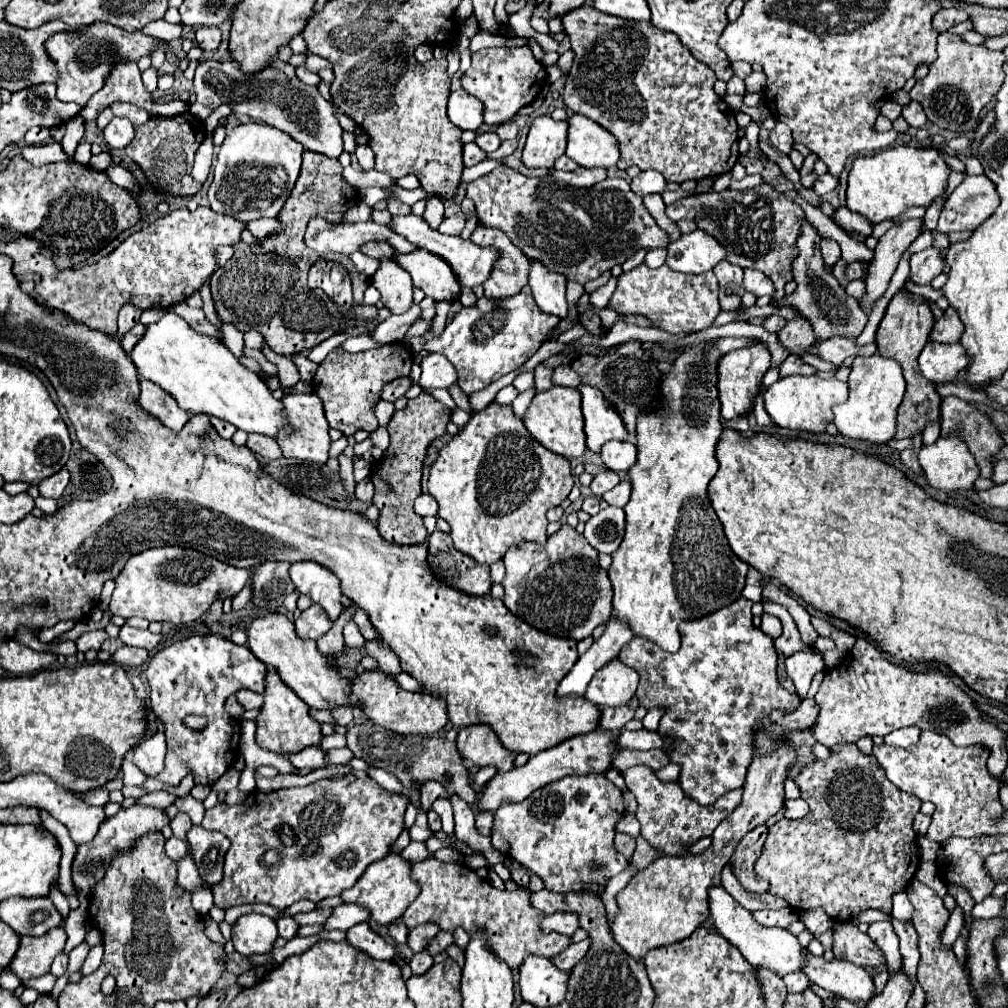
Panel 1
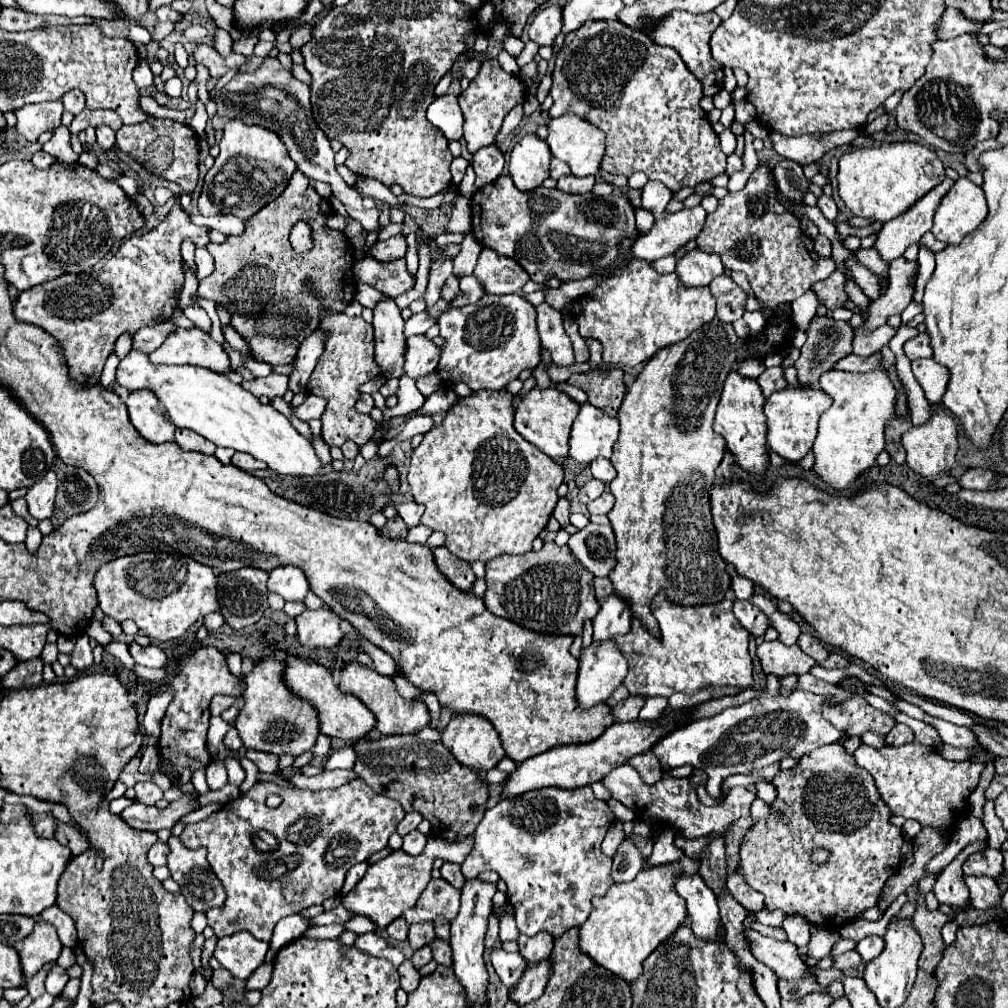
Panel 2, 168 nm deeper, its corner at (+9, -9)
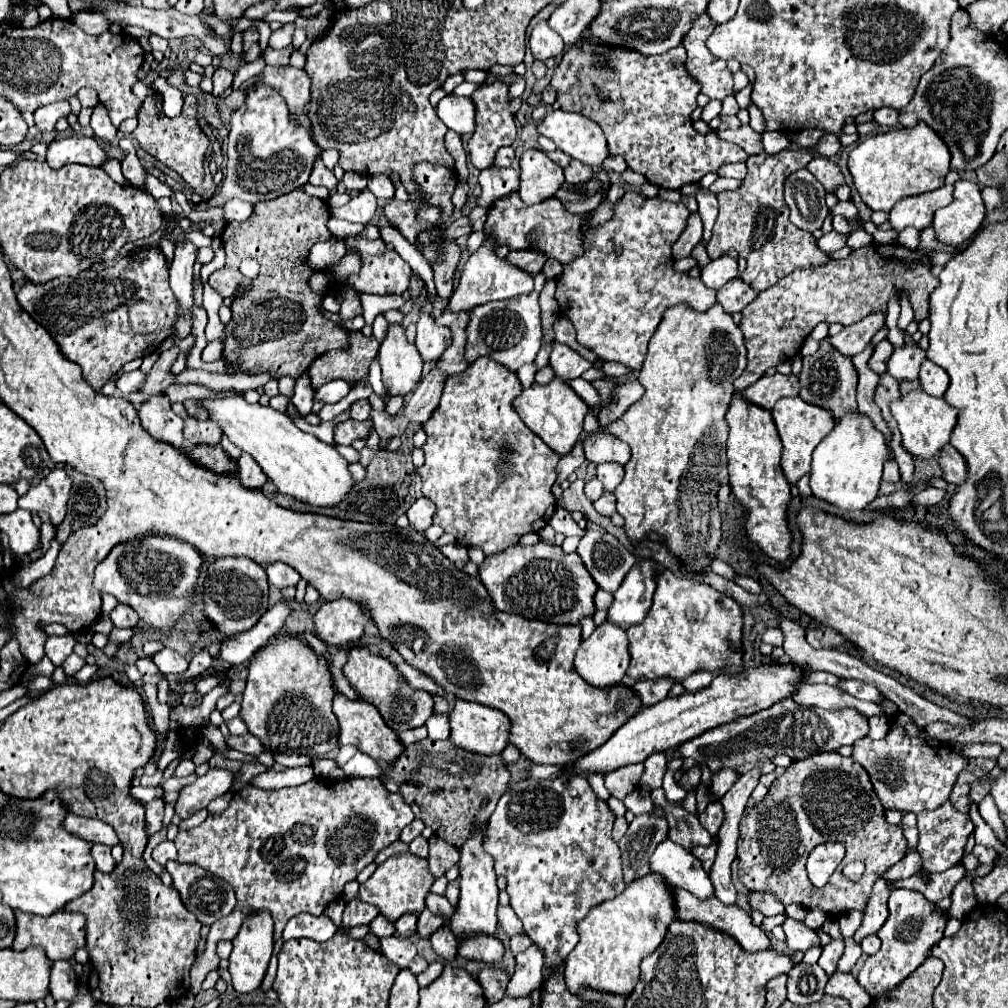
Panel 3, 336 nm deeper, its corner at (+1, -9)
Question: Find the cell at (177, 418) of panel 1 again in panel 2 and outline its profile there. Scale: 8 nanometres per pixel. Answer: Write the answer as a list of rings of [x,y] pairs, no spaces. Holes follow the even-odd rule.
[[[148,390],[142,392],[132,392],[126,400],[130,420],[134,428],[152,444],[162,444],[162,442],[172,442],[174,440],[174,426],[164,414],[162,406],[158,404],[156,396]]]

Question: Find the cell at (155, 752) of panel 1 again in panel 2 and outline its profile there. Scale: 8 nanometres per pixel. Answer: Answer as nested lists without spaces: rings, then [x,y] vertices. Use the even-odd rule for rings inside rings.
[[[138,782],[134,790],[136,790],[136,800],[142,804],[156,804],[158,800],[162,800],[162,790],[154,782]]]

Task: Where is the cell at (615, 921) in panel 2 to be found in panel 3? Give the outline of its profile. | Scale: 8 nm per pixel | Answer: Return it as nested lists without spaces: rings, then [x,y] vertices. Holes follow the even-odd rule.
[[[658,874],[638,878],[628,884],[620,896],[594,906],[588,918],[578,924],[580,942],[568,954],[564,964],[568,990],[572,994],[598,990],[628,996],[640,978],[640,960],[660,946],[672,920],[676,920],[676,908],[670,888]]]

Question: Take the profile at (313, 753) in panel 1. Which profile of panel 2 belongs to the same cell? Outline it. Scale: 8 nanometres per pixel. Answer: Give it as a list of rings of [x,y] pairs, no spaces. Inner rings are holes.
[[[246,750],[246,758],[250,758],[260,772],[278,772],[278,756],[276,754],[266,754],[266,752],[254,752],[254,750]]]

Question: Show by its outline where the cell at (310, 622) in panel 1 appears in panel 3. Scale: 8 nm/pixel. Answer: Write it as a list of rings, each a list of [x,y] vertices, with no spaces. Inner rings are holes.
[[[338,598],[324,602],[316,612],[314,622],[320,640],[324,640],[328,646],[344,646],[356,642],[372,618],[366,604]]]

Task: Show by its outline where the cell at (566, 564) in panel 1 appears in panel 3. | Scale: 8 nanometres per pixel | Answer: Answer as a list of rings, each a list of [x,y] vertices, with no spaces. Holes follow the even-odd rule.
[[[538,542],[534,546],[510,546],[510,550],[504,550],[502,554],[486,556],[484,562],[478,566],[478,576],[486,590],[490,592],[496,610],[518,614],[532,620],[542,622],[554,622],[554,624],[578,624],[580,618],[594,614],[594,592],[598,590],[596,582],[586,574],[586,568],[582,566],[582,560],[578,554],[566,554],[560,546]]]

